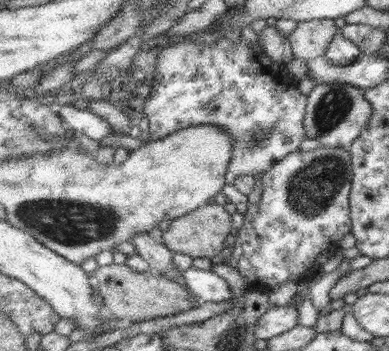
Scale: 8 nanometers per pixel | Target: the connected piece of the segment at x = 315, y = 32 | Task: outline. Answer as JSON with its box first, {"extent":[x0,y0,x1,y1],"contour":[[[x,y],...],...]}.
{"extent":[290,19,339,61],"contour":[[[333,19],[298,23],[296,30],[290,34],[295,59],[310,61],[326,56],[332,40],[335,40],[339,32]]]}

